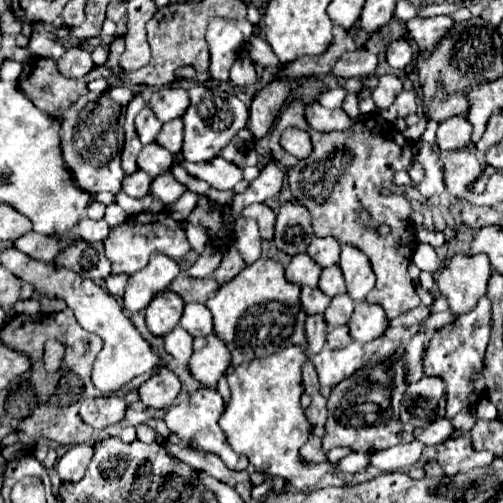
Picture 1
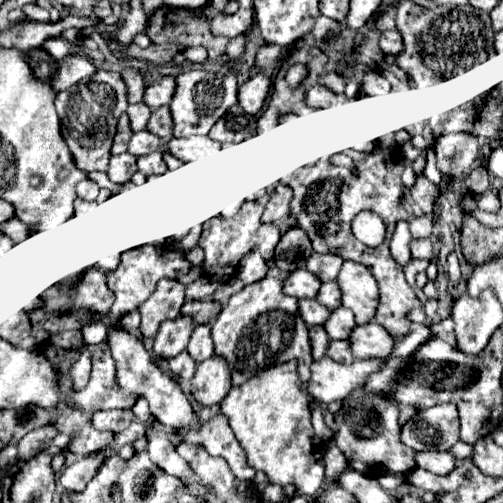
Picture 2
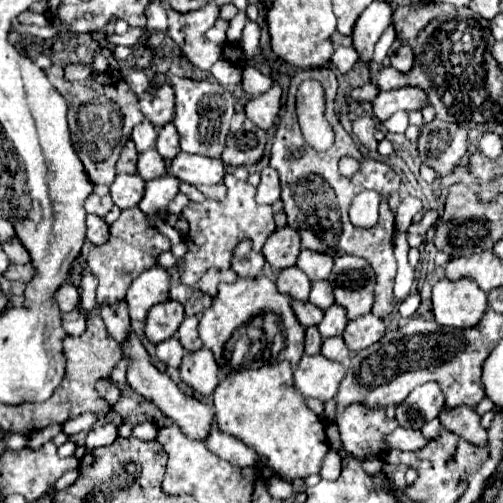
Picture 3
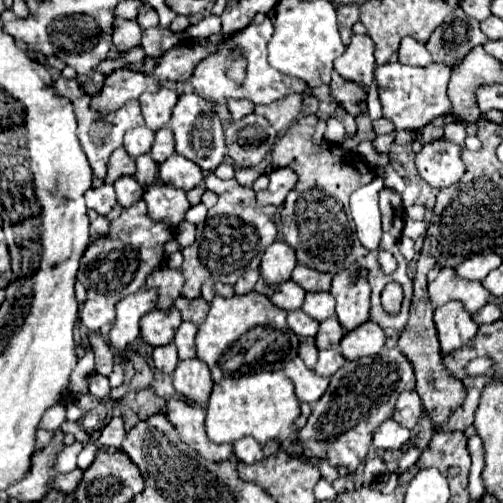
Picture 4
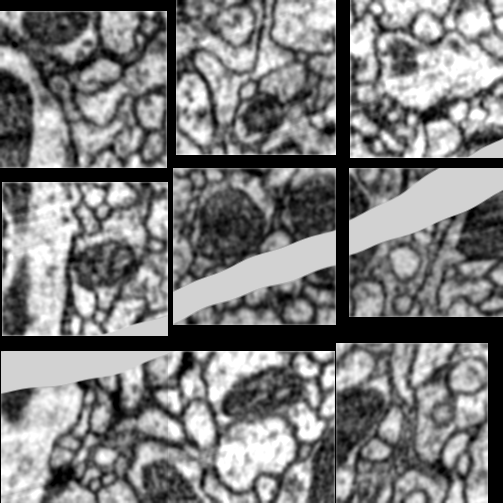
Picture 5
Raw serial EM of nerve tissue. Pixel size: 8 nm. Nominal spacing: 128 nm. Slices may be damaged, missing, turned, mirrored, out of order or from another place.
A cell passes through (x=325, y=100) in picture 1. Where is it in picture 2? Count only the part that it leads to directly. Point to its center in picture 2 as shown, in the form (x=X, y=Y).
(x=335, y=82)

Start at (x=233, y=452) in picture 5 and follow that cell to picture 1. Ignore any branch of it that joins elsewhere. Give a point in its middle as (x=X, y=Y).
(x=265, y=422)

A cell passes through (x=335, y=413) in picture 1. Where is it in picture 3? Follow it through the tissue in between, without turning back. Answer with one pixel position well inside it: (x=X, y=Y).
(x=362, y=430)

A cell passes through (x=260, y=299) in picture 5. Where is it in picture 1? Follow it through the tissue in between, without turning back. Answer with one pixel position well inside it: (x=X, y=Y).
(x=247, y=240)

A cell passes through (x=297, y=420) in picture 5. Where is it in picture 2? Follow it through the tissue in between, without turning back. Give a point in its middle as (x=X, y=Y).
(x=330, y=380)

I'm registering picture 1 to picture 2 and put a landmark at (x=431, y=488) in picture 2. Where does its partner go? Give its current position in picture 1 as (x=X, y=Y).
(x=419, y=464)

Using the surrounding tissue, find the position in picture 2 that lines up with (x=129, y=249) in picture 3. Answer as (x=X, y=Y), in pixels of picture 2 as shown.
(x=141, y=273)

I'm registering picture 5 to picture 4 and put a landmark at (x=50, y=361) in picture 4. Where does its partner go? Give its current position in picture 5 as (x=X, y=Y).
(x=57, y=395)

